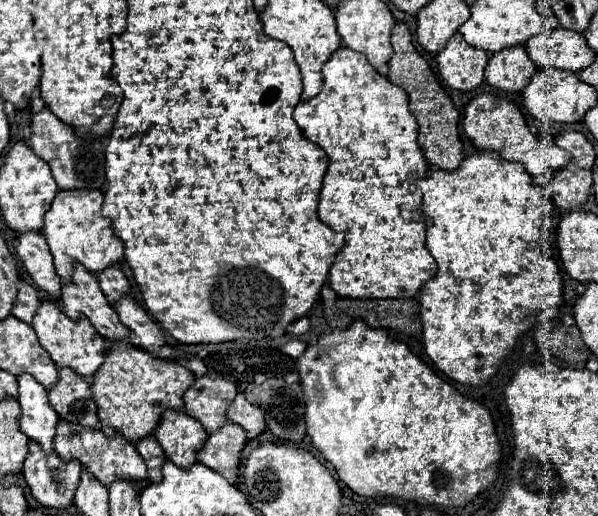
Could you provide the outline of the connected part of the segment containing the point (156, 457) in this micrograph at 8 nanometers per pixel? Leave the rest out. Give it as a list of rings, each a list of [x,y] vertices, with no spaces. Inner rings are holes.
[[[153,435],[145,437],[143,441],[137,441],[137,451],[139,455],[143,457],[145,465],[147,465],[147,475],[149,475],[149,481],[151,483],[159,483],[163,479],[163,473],[161,473],[161,467],[165,463],[165,453],[161,449],[161,445],[155,441]]]

